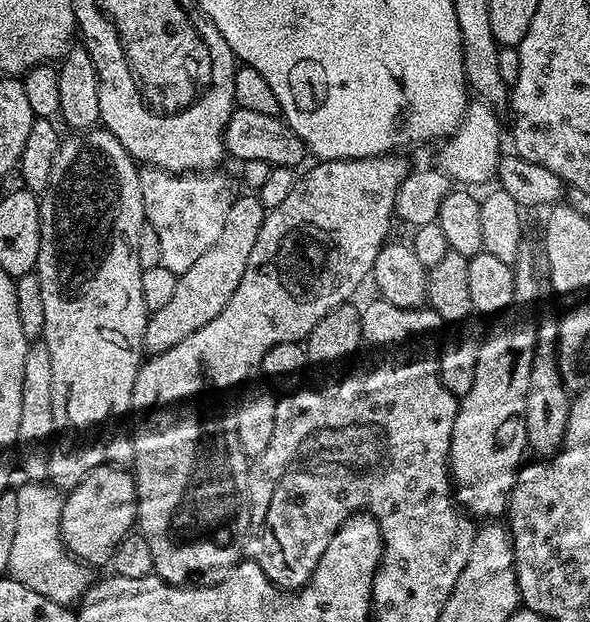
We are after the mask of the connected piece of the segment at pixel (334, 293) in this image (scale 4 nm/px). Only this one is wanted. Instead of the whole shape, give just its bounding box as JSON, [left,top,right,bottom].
[130,154,412,586]

